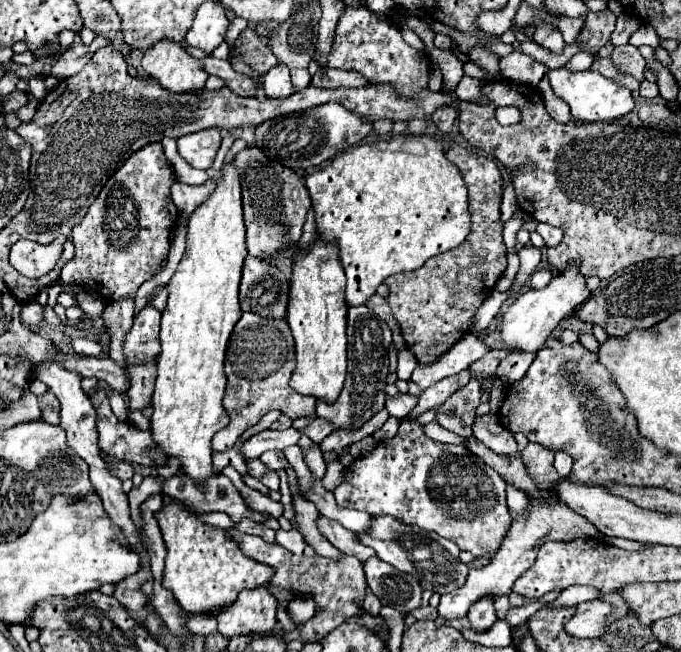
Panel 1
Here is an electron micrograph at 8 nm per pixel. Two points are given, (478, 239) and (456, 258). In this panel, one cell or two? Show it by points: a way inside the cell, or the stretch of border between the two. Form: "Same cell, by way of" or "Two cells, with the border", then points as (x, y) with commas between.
Same cell, by way of (468, 252)

